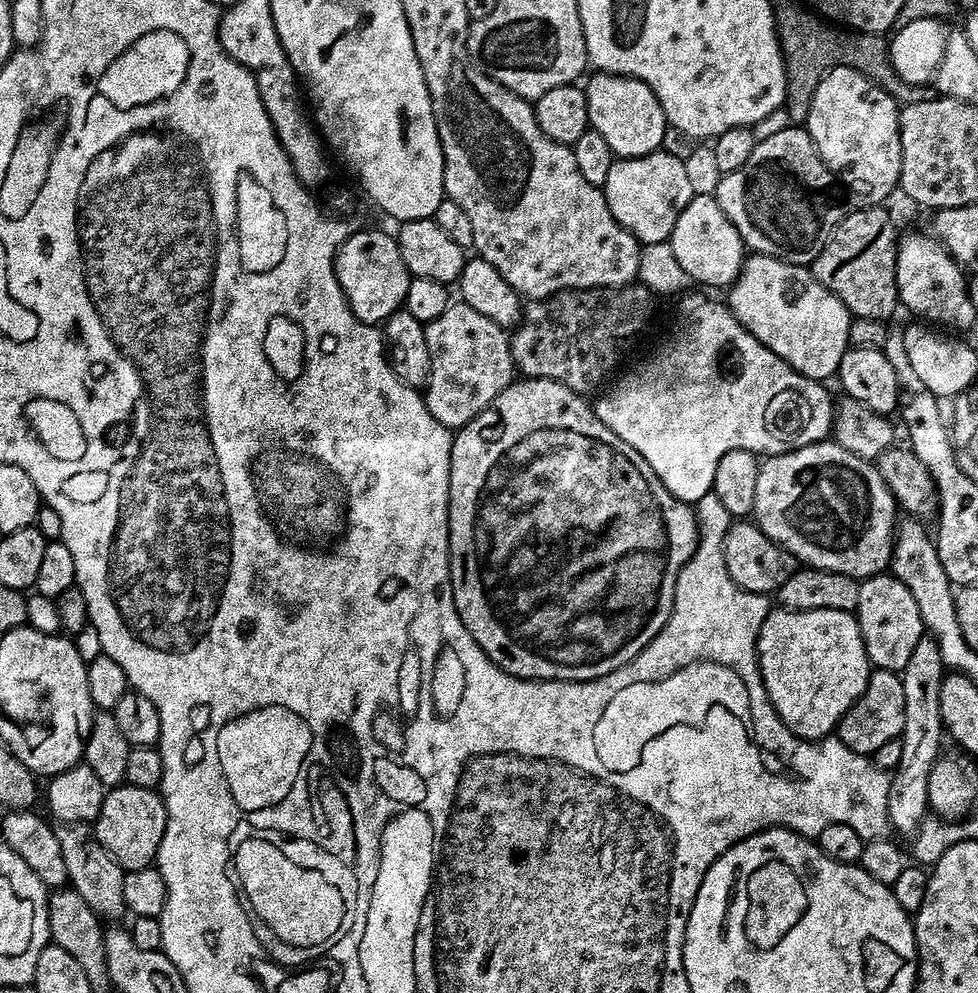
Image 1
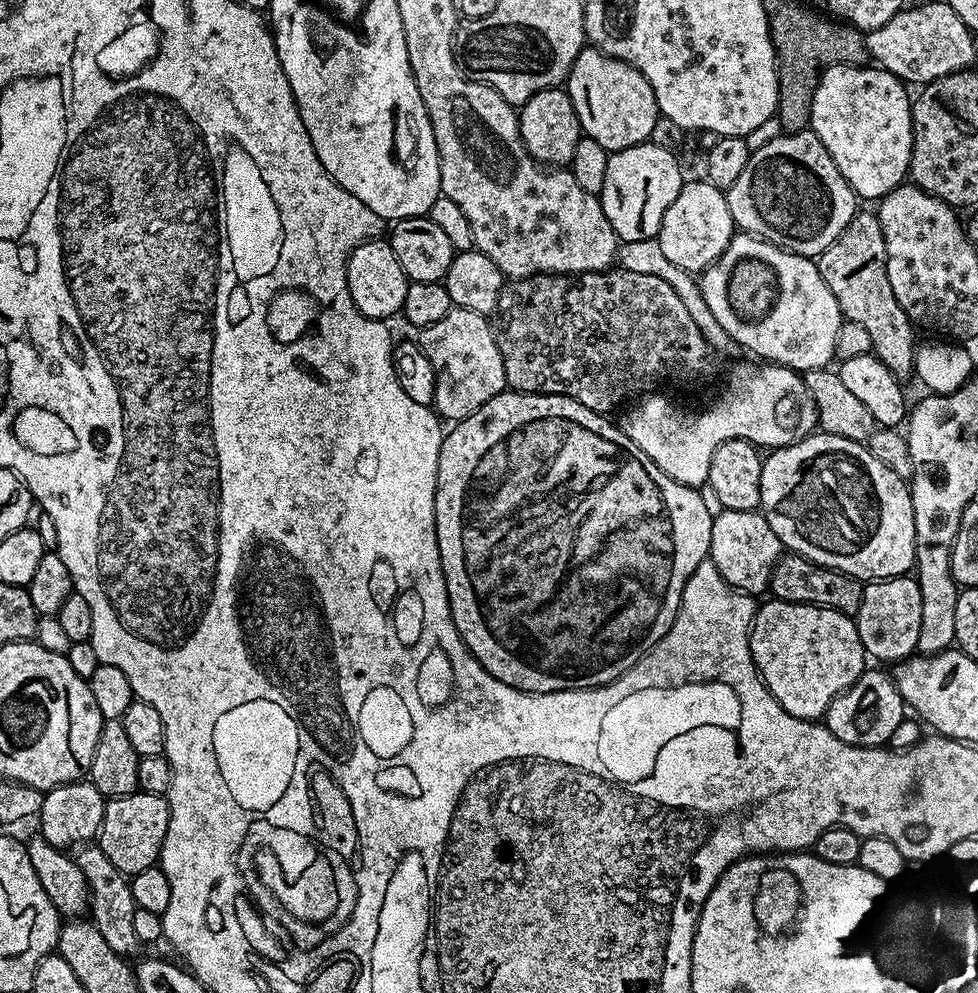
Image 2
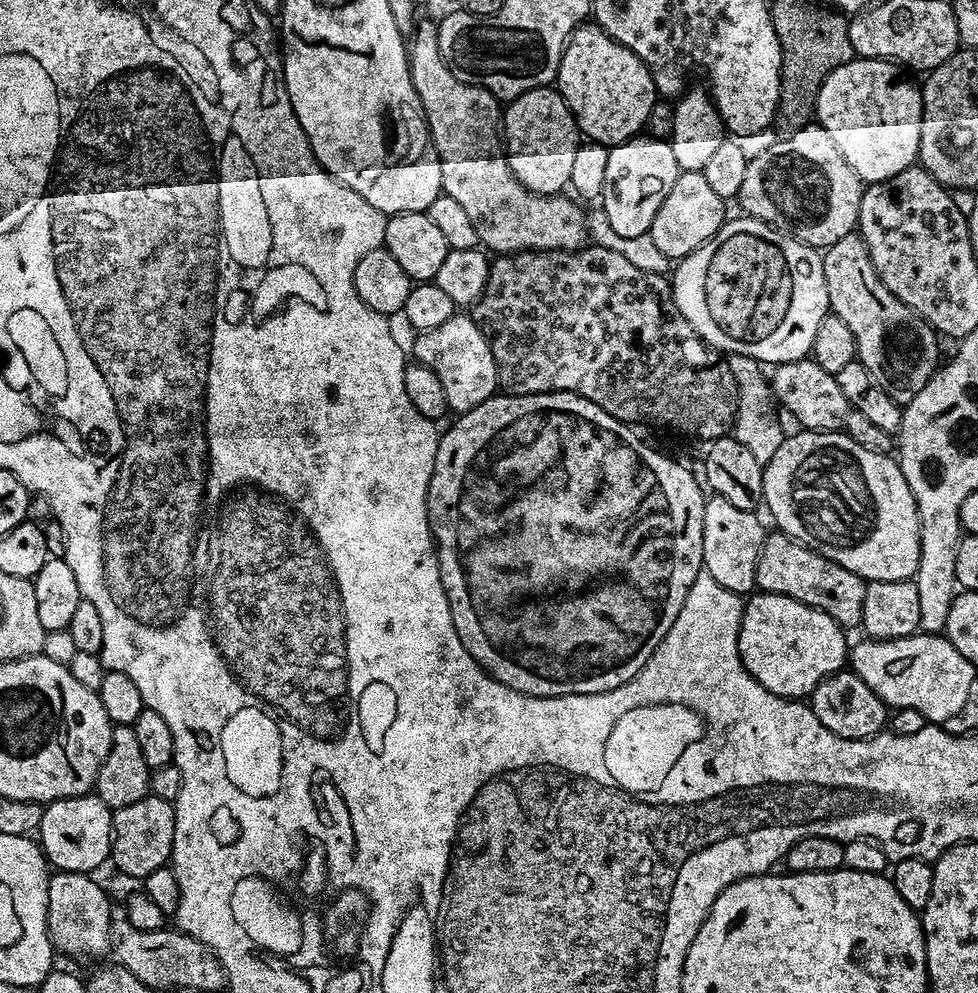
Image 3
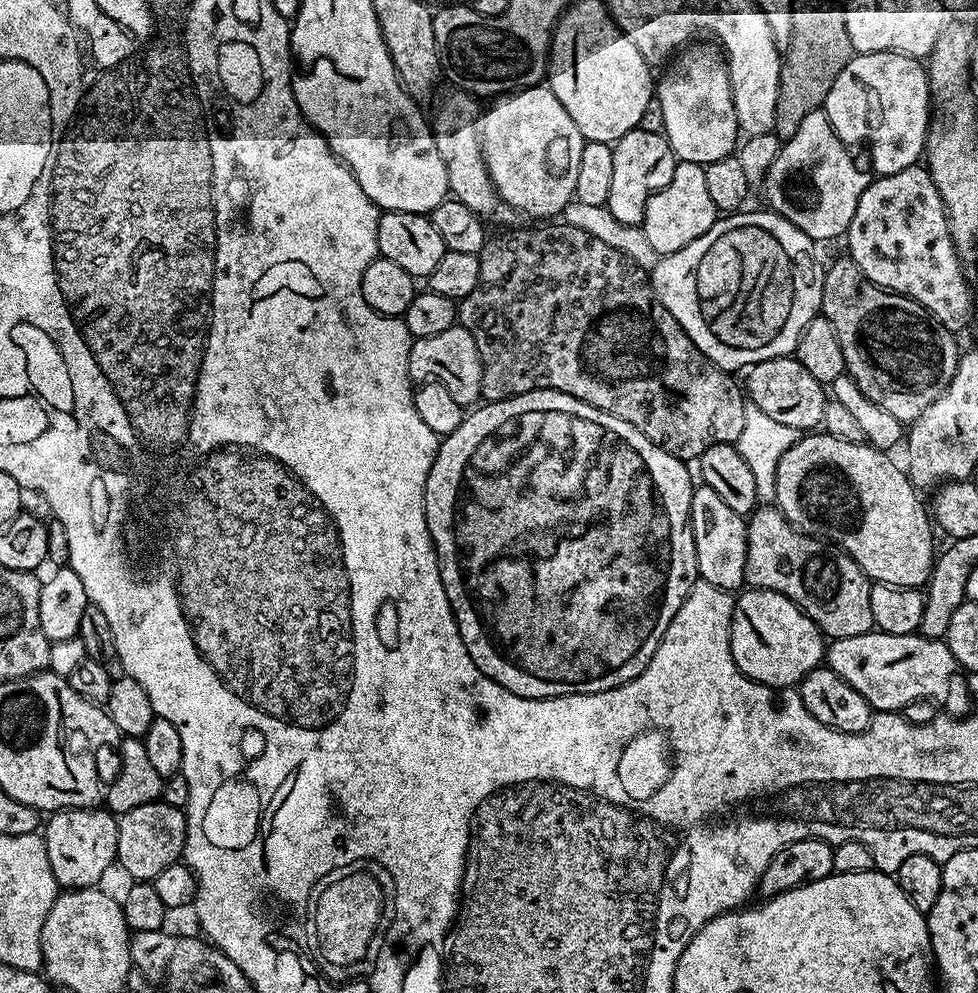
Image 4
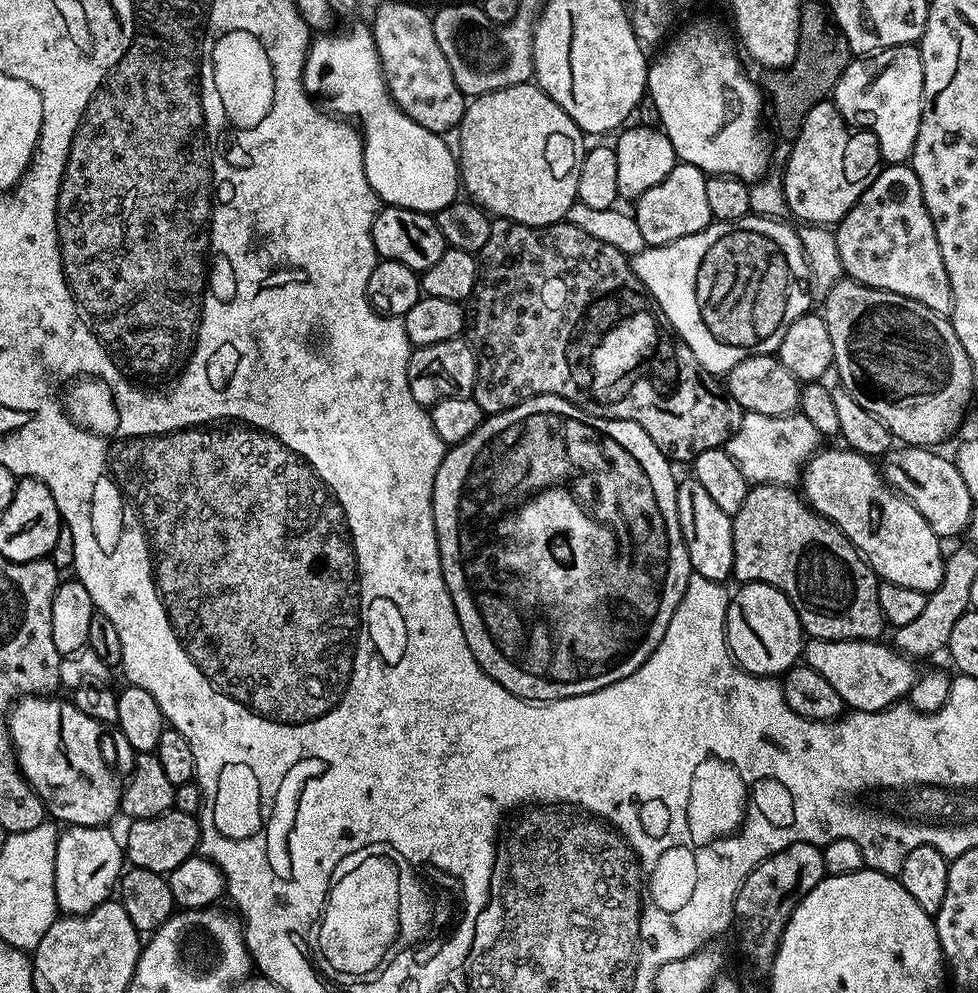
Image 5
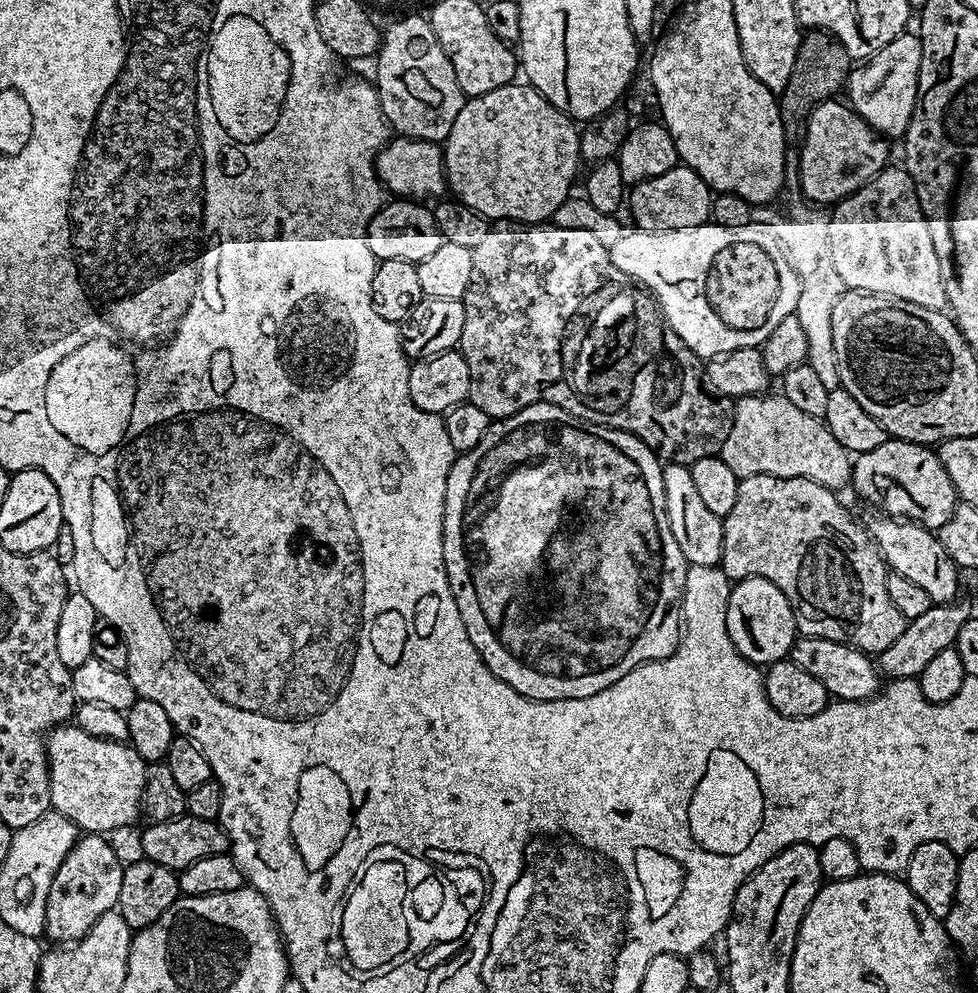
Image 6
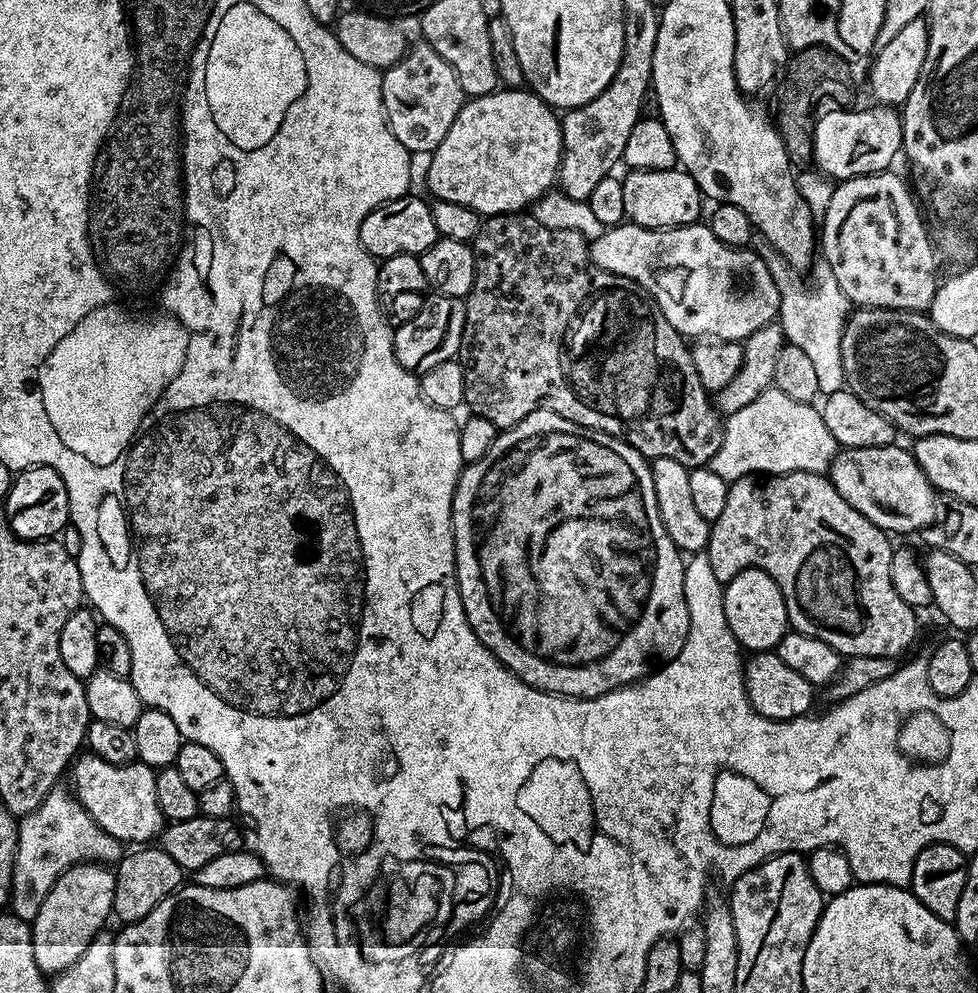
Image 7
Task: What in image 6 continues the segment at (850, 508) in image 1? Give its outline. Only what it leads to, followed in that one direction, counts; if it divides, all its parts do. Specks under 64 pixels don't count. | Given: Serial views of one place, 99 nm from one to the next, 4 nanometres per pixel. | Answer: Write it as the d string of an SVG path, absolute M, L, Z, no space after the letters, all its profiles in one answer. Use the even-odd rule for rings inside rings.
M880 518L870 535L876 541L876 547L884 558L884 563L891 571L910 578L910 582L922 586L930 594L933 604L950 604L957 599L956 591L960 588L961 569L946 554L939 535L923 524L913 524L910 520L899 518Z

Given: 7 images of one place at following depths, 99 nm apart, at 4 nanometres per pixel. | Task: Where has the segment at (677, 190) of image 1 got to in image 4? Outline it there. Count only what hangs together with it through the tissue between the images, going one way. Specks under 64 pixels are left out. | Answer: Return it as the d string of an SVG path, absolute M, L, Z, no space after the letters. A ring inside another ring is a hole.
M640 127L627 132L622 139L617 140L612 153L614 154L614 175L610 182L610 198L606 207L618 222L643 225L646 214L646 202L670 178L674 178L674 170L678 163L667 136L658 133L647 133Z

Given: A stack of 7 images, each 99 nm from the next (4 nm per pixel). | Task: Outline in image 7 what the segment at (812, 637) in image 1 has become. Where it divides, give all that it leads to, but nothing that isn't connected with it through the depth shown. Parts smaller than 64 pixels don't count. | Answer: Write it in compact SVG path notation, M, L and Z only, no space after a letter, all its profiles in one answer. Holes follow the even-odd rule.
M757 568L742 570L729 584L724 585L724 605L726 622L730 622L734 638L740 643L741 649L749 653L773 651L779 640L790 631L782 590L778 590L770 574Z

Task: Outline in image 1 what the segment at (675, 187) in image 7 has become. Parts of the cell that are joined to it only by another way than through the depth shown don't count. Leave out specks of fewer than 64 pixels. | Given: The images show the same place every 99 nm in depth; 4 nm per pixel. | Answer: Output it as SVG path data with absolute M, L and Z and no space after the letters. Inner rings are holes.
M693 195L682 214L678 214L678 222L674 222L674 230L670 237L674 250L674 258L678 258L682 270L686 270L689 281L709 284L712 288L727 289L732 285L746 259L744 239L738 230L726 218L722 206L715 195Z

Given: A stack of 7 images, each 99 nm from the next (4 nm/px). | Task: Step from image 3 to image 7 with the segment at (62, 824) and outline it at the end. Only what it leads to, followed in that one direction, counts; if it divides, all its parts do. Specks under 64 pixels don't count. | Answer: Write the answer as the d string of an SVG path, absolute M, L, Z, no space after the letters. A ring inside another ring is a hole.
M92 862L76 864L68 868L54 882L50 894L42 902L38 914L30 921L32 945L34 946L34 962L45 977L59 976L78 958L82 958L82 950L90 946L90 942L105 927L104 924L113 915L112 903L116 878L113 869L108 866L97 866Z

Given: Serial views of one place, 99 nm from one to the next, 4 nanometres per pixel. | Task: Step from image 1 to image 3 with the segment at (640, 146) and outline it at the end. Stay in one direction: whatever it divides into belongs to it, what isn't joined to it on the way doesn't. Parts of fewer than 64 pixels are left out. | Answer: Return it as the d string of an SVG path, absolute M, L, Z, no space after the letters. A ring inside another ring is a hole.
M585 22L570 34L556 71L555 83L560 95L568 103L568 109L572 111L577 129L589 141L605 146L622 144L625 140L633 139L645 127L651 107L658 100L650 70L640 61L638 54L610 38L610 34L603 32L595 22Z

